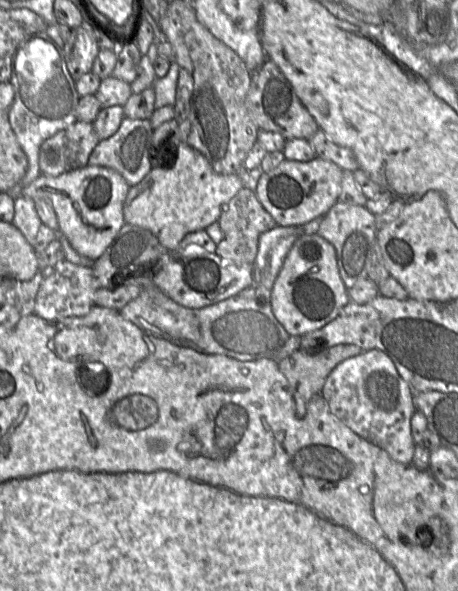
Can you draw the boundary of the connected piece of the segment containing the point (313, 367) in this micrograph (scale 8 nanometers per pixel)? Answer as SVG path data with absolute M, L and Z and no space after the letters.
M338 344L316 354L297 350L278 360L294 397L297 416L306 414L309 401L321 393L327 377L339 363L362 352L357 345Z

